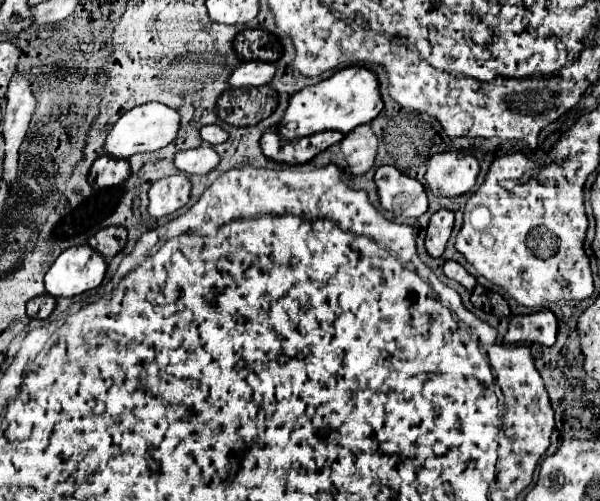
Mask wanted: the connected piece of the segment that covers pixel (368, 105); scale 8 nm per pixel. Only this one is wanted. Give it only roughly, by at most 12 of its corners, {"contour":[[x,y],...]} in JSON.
{"contour":[[346,67],[294,93],[276,129],[290,141],[346,135],[384,103],[376,75]]}

